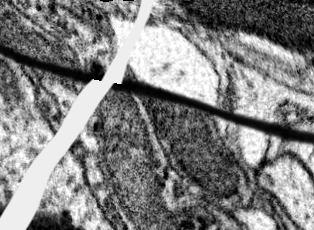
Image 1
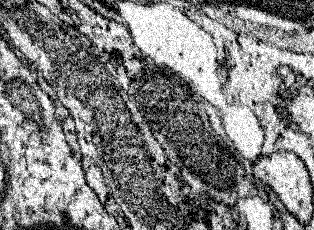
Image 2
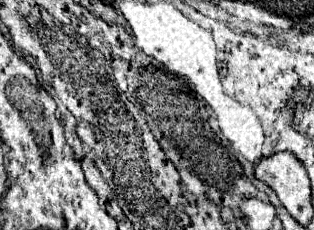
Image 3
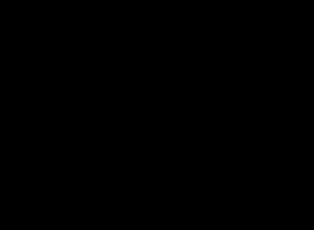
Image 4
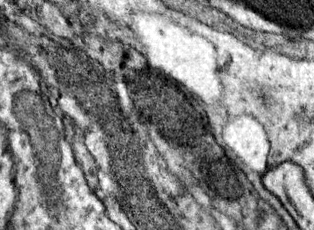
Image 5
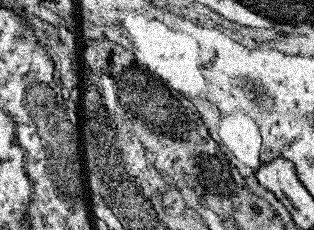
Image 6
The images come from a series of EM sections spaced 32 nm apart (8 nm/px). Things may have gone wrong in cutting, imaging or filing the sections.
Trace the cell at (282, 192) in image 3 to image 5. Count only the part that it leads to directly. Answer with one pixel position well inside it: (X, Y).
(288, 180)

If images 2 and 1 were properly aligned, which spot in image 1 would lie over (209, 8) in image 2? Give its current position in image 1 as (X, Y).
(212, 31)

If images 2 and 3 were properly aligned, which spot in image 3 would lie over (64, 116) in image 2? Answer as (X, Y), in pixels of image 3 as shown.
(64, 116)

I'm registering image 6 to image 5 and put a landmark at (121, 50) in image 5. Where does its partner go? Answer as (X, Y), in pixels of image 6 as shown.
(107, 46)

